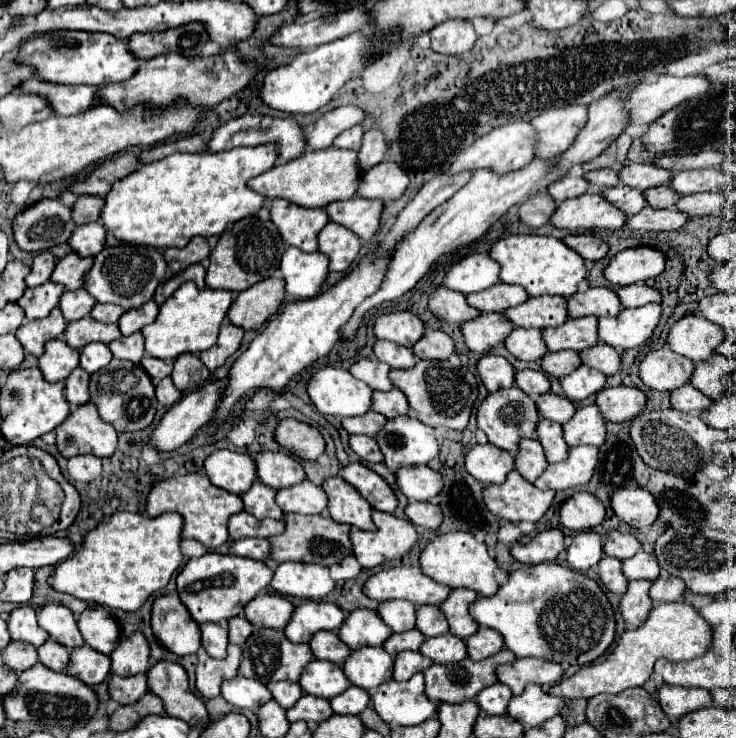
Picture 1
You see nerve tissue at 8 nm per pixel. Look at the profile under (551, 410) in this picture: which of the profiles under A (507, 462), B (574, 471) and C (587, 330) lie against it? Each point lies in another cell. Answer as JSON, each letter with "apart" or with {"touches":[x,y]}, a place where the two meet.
{"A":"apart","B":"apart","C":"apart"}

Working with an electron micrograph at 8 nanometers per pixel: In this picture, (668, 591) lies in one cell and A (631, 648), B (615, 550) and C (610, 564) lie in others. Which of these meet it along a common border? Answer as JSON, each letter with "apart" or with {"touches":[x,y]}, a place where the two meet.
{"A":{"touches":[668,602]},"B":"apart","C":"apart"}

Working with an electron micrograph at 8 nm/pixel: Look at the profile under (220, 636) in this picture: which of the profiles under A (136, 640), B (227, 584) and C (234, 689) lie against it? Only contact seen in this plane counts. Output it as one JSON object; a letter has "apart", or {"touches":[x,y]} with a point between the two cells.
{"A":"apart","B":{"touches":[213,622]},"C":"apart"}

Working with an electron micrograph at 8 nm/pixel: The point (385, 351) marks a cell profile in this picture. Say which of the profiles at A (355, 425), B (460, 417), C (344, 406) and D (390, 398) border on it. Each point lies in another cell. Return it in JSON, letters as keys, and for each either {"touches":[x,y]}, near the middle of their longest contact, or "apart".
{"A":"apart","B":{"touches":[406,368]},"C":"apart","D":"apart"}

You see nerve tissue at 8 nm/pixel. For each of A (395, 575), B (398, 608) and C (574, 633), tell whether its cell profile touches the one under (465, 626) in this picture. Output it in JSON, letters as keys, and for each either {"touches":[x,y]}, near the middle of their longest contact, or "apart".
{"A":{"touches":[446,598]},"B":"apart","C":{"touches":[471,615]}}

